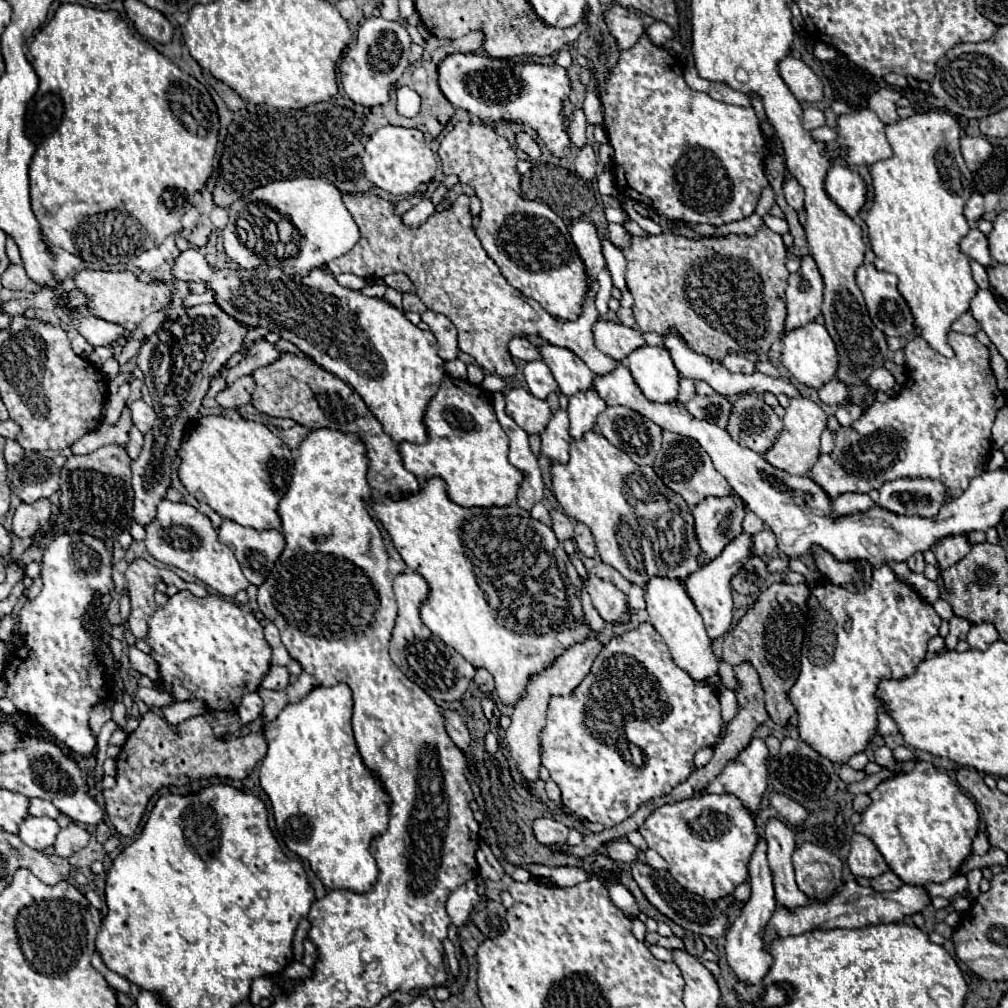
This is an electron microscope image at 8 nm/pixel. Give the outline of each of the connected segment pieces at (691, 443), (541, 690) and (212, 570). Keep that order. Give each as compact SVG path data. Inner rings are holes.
M663 432L663 446L657 454L653 470L673 492L681 494L689 506L695 506L701 496L725 496L725 492L733 492L727 480L715 470L709 454L693 438L675 432Z
M597 636L587 638L575 646L569 646L547 670L541 672L541 676L533 676L525 700L521 700L517 706L513 706L511 726L505 730L505 742L509 748L511 760L517 764L517 770L527 782L535 782L539 778L539 766L541 766L541 732L547 724L547 704L551 696L569 696L589 674L589 668L599 654L603 644Z
M163 500L157 506L157 518L147 526L145 546L159 562L185 570L225 598L235 598L239 590L245 590L249 586L233 552L219 542L217 530L213 528L211 520L185 502Z

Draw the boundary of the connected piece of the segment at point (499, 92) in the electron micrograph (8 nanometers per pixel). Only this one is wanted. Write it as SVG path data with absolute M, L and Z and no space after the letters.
M451 54L439 64L439 86L455 108L467 110L481 122L529 126L555 158L567 158L571 154L571 138L563 126L563 102L571 94L571 82L563 66L547 66L533 60L515 64L505 58Z

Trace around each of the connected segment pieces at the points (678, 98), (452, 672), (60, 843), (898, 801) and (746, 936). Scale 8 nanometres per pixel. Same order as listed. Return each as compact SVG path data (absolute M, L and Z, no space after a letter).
M647 34L639 42L621 52L615 70L601 88L601 104L605 130L615 150L613 176L619 190L631 200L643 202L679 224L711 224L721 226L755 212L761 190L769 186L765 176L765 134L753 108L731 106L713 100L705 92L693 92L685 80L681 64L649 42Z
M399 574L393 580L393 592L397 596L397 604L399 604L399 616L397 616L397 624L393 630L393 638L389 644L389 654L391 660L405 670L403 674L415 682L419 688L423 688L433 700L443 700L443 702L453 702L453 700L461 700L463 694L467 692L469 682L473 680L475 668L461 658L453 648L445 646L445 642L441 638L437 638L423 622L419 616L419 608L423 606L423 602L429 596L429 584L427 580L417 574Z
M69 824L67 828L63 828L57 836L57 842L55 842L55 854L61 856L61 858L69 858L73 852L81 850L87 846L91 834L77 826L77 824Z
M917 762L915 770L883 780L869 796L873 802L863 812L861 822L855 824L855 832L865 834L877 846L889 868L905 884L943 884L953 878L959 872L961 864L971 856L971 842L979 830L977 808L961 792L959 784L949 774L937 770L931 762Z
M759 840L751 862L749 862L749 878L751 878L751 898L747 900L745 908L741 910L739 918L731 924L729 932L727 932L727 944L725 944L725 952L727 952L727 962L733 968L733 972L737 974L737 980L743 984L761 984L763 978L767 976L771 964L773 964L773 956L767 950L767 944L763 940L763 932L765 926L771 918L771 914L775 912L777 904L775 904L775 892L773 892L773 876L769 872L769 864L767 864L767 856L765 856L765 840Z

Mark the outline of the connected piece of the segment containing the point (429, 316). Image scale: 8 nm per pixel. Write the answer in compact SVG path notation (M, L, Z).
M431 310L421 314L421 320L431 328L435 338L439 340L439 356L443 360L457 358L457 330L455 330L455 326L443 314L437 314Z

